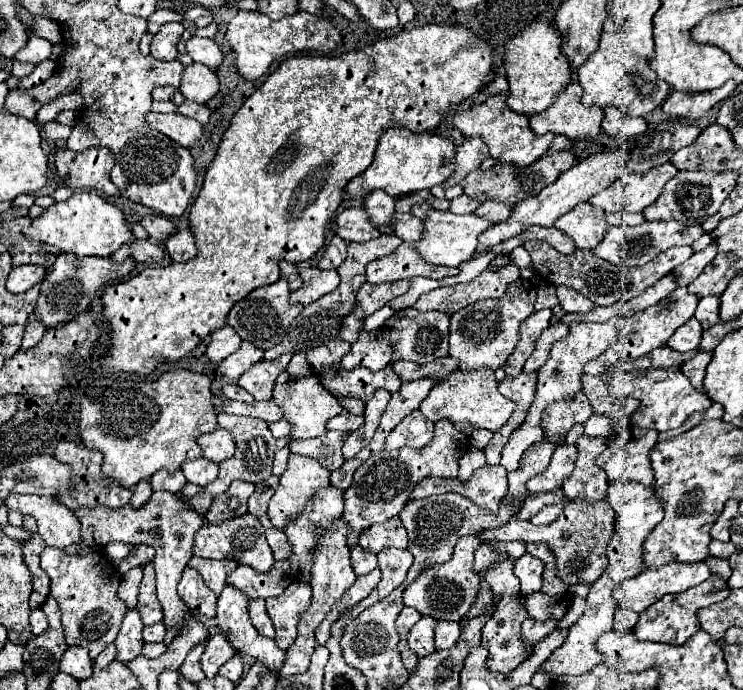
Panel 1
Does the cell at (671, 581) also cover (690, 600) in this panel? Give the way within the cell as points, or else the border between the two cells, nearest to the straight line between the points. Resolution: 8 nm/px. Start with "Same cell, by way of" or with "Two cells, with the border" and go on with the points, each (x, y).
Two cells, with the border (639, 615), (643, 614), (652, 604), (661, 600), (664, 596), (679, 594), (694, 586), (699, 586), (708, 581), (708, 578), (712, 575)

